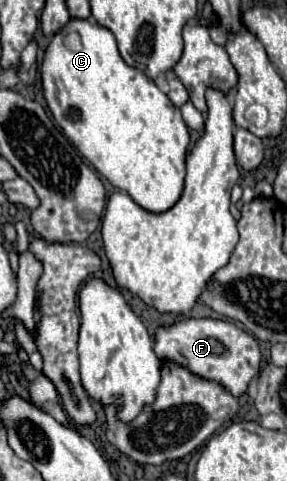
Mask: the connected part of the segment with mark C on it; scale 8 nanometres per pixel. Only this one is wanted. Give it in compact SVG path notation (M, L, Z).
M71 19L63 31L51 39L45 51L41 81L47 105L63 133L113 187L129 193L131 199L149 213L165 213L179 201L183 195L187 153L191 145L181 109L175 107L151 79L121 59L115 35L109 29L87 19Z

